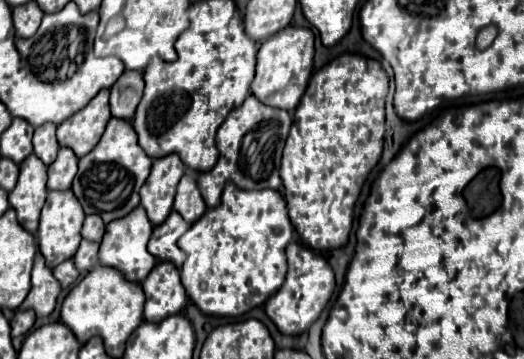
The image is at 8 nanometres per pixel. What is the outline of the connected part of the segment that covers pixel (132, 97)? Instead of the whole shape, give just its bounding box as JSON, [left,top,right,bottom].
[111,70,143,120]

